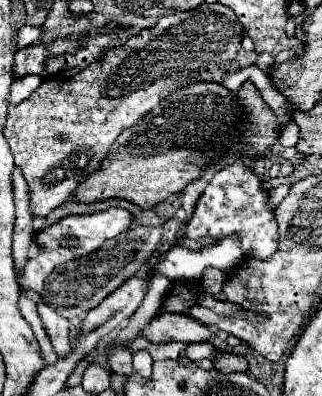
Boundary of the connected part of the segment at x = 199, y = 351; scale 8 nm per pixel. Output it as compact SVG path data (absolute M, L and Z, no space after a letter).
M189 343L185 349L185 357L191 361L199 361L205 357L211 359L211 357L215 357L215 353L217 353L217 349L209 343Z

